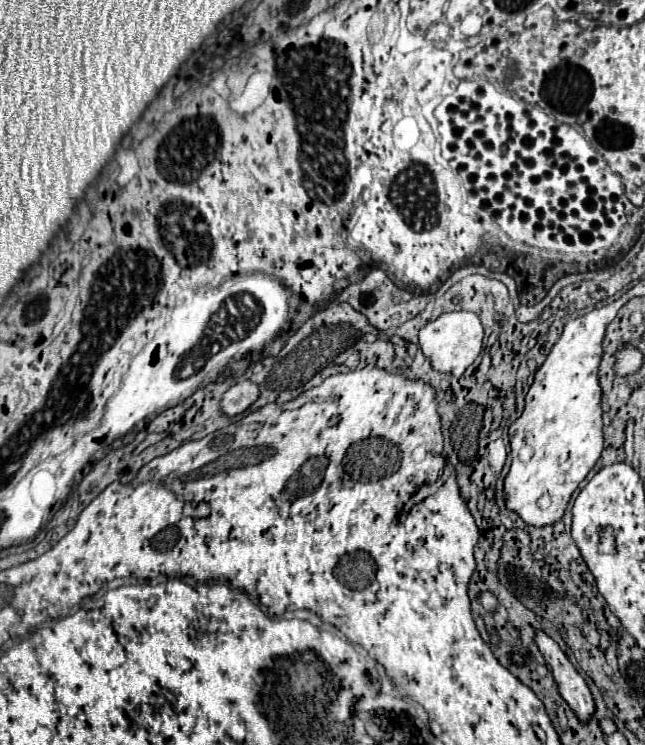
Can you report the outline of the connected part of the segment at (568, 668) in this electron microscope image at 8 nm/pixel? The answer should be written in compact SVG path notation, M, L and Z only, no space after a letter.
M537 633L535 637L539 651L543 653L549 669L553 671L555 683L559 687L559 695L567 701L579 721L587 723L595 713L595 701L589 691L587 681L577 673L573 663L561 651L561 647L545 633Z

